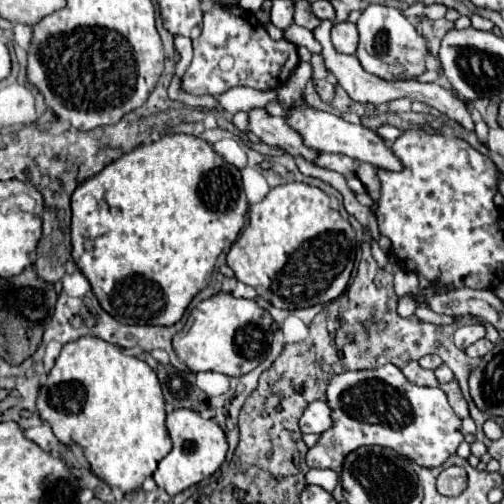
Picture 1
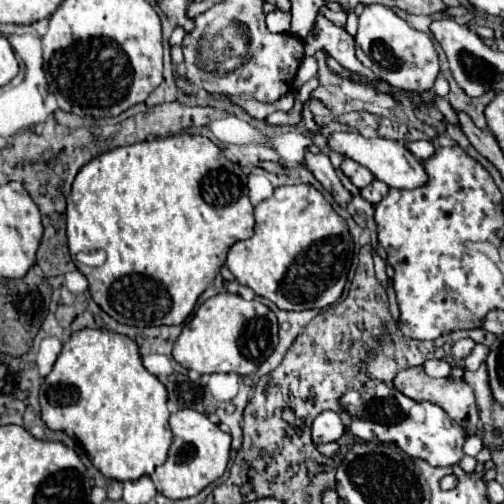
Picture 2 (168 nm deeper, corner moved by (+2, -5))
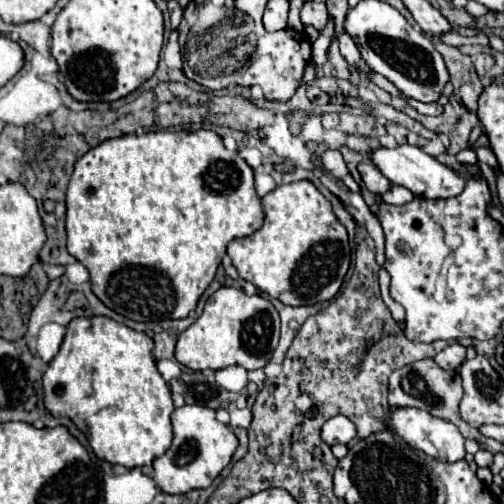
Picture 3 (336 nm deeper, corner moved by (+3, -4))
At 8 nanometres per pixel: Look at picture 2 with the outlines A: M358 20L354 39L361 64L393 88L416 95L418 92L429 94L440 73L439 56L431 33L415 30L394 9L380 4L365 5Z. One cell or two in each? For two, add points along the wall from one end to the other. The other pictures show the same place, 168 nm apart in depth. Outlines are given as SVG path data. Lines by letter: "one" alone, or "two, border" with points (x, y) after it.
A: one

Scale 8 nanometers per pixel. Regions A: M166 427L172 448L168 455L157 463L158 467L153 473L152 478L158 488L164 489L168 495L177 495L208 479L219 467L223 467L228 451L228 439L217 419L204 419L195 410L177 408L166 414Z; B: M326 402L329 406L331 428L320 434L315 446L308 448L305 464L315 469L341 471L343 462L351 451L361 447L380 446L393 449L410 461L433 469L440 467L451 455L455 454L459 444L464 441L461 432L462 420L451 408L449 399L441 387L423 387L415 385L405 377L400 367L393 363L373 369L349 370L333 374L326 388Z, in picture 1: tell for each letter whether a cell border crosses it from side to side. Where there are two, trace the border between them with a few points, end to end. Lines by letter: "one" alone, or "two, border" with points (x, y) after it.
A: one
B: one

